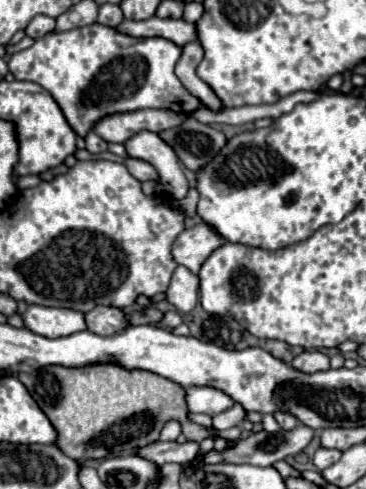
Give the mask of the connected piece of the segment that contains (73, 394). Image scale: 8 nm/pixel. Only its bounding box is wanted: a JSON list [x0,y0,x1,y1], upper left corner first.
[17,362,209,462]

